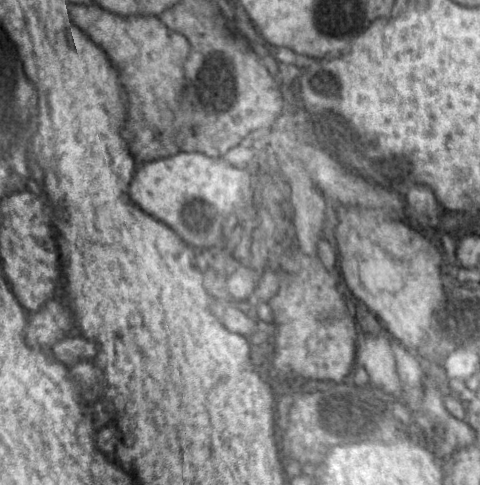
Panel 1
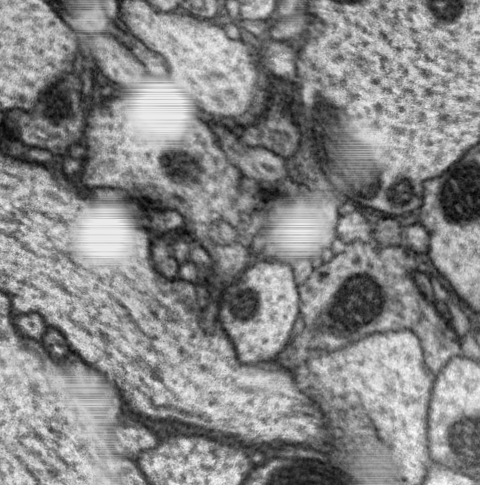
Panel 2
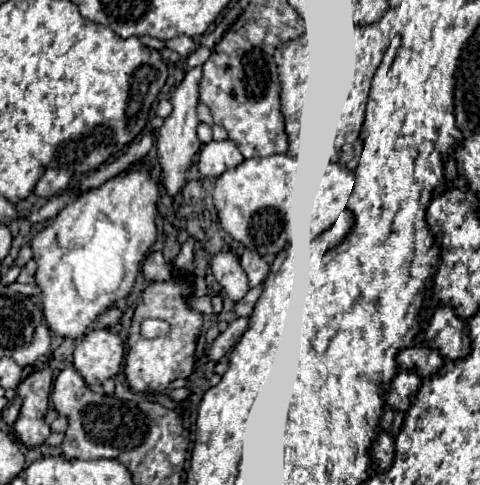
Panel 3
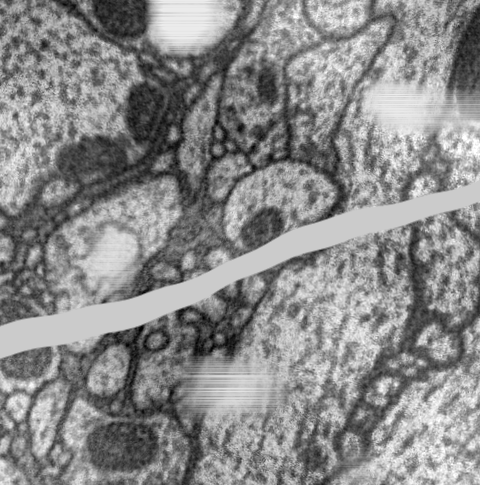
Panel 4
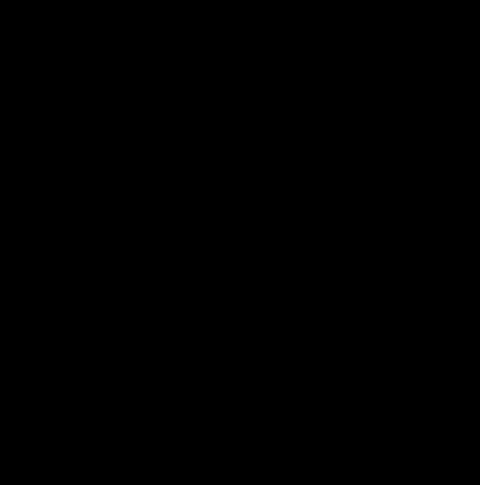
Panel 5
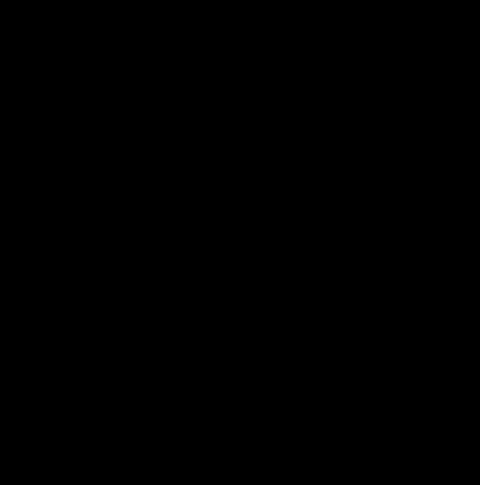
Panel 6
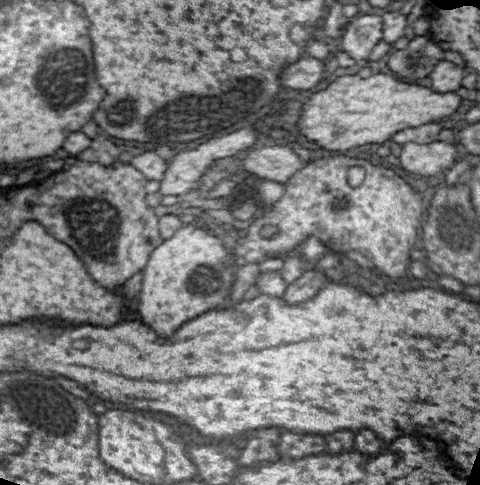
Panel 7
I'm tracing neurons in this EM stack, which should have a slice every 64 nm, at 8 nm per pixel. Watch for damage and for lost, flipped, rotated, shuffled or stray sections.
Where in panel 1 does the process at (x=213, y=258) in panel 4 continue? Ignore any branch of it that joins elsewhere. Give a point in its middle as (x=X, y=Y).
(x=240, y=286)

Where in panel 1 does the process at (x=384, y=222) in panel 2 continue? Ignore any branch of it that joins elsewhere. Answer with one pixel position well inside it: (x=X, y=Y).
(x=288, y=73)

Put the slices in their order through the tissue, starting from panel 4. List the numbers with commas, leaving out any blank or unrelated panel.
4, 3, 1, 7, 2

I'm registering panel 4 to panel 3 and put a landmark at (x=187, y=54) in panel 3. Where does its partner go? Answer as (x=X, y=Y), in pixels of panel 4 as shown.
(x=195, y=78)

